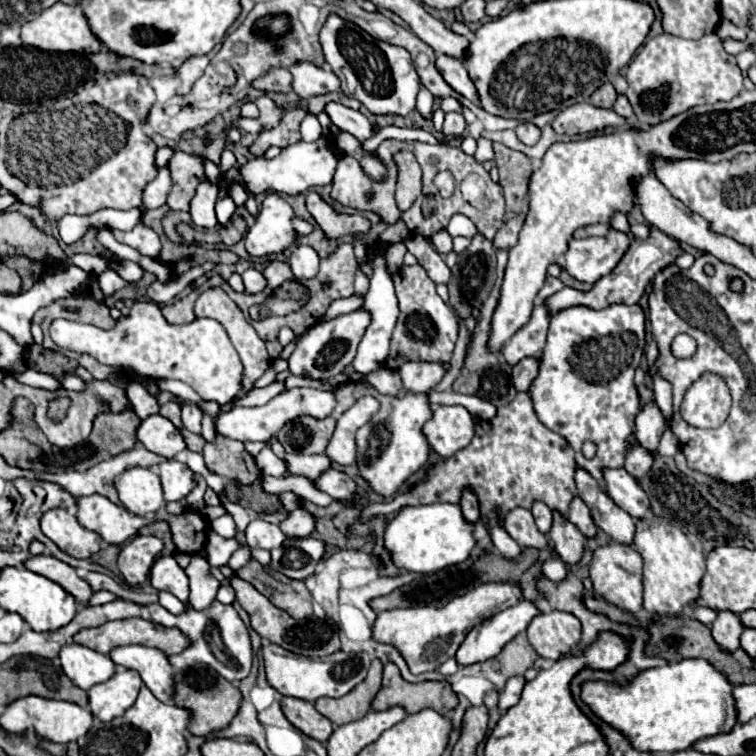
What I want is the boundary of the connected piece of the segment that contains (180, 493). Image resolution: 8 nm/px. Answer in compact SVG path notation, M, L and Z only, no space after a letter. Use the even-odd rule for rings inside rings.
M165 460L159 464L159 478L163 484L163 492L165 492L165 502L171 500L181 500L185 498L195 482L193 482L193 472L189 470L189 466L185 462L179 460Z

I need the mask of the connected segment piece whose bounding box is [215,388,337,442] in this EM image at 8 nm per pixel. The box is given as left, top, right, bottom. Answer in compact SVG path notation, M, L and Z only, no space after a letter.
M293 388L289 392L283 392L269 400L265 406L257 408L231 408L225 414L219 414L215 420L215 430L217 434L231 438L231 440L261 440L267 442L275 432L279 432L287 422L301 418L301 416L313 416L317 420L323 420L333 414L337 406L333 390L317 390L317 388Z

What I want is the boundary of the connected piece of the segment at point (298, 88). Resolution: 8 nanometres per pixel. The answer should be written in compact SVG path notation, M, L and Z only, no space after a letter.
M301 62L289 68L293 74L293 90L303 98L309 100L313 96L321 96L327 92L339 92L341 82L331 70L323 70L315 64Z

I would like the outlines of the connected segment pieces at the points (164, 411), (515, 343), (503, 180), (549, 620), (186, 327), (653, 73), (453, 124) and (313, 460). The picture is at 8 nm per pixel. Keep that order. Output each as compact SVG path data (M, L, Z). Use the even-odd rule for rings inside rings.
M167 404L167 406L161 406L159 414L161 414L161 416L165 416L165 418L169 418L169 420L175 424L175 428L177 428L177 430L183 430L179 410L181 410L181 406L179 406L179 404Z
M537 304L533 308L531 320L523 330L519 330L507 344L503 346L503 356L507 364L517 364L521 358L539 358L545 346L545 336L547 336L547 326L551 318L547 318L547 310L543 310L543 304Z
M503 144L495 146L495 164L499 168L499 184L503 188L507 210L521 214L527 208L527 178L531 176L531 158Z
M553 610L551 614L535 616L525 634L539 656L559 660L581 640L581 624L573 614Z
M135 302L129 316L121 316L113 330L101 330L89 324L55 320L51 324L51 338L59 348L85 352L95 360L121 366L141 378L173 378L189 384L203 400L217 404L231 402L241 392L243 364L237 350L231 346L227 332L211 318L195 318L191 324L169 324L161 308L153 302Z
M661 34L641 46L637 56L629 62L625 78L629 82L625 94L633 106L635 118L645 126L673 118L697 104L731 100L743 90L743 76L735 56L723 50L717 34L707 34L699 40Z
M445 114L445 122L443 122L443 134L447 138L457 138L465 132L467 124L465 124L465 118L461 114Z
M280 446L280 458L285 460L285 464L287 464L287 472L289 474L297 474L297 476L305 476L305 478L309 478L309 480L315 480L323 470L327 470L327 468L331 468L331 460L325 456L325 454L321 454L321 456L305 456L305 454L301 454L301 452L293 452L287 453L284 450L281 450L282 446Z

